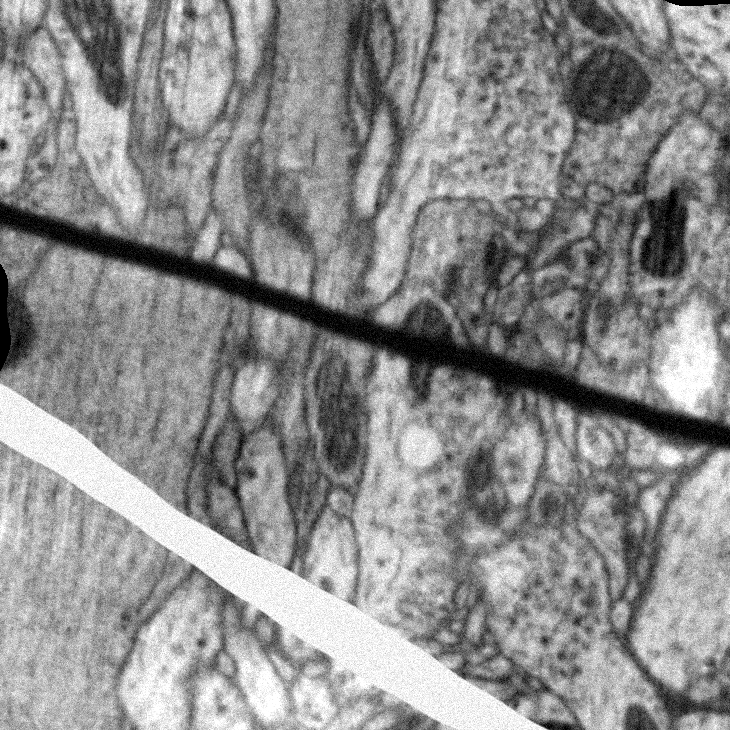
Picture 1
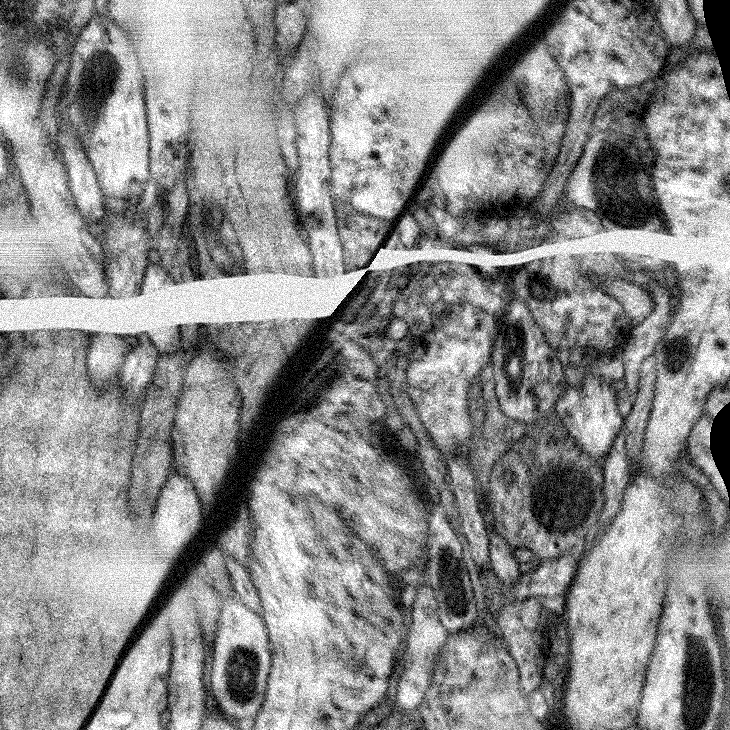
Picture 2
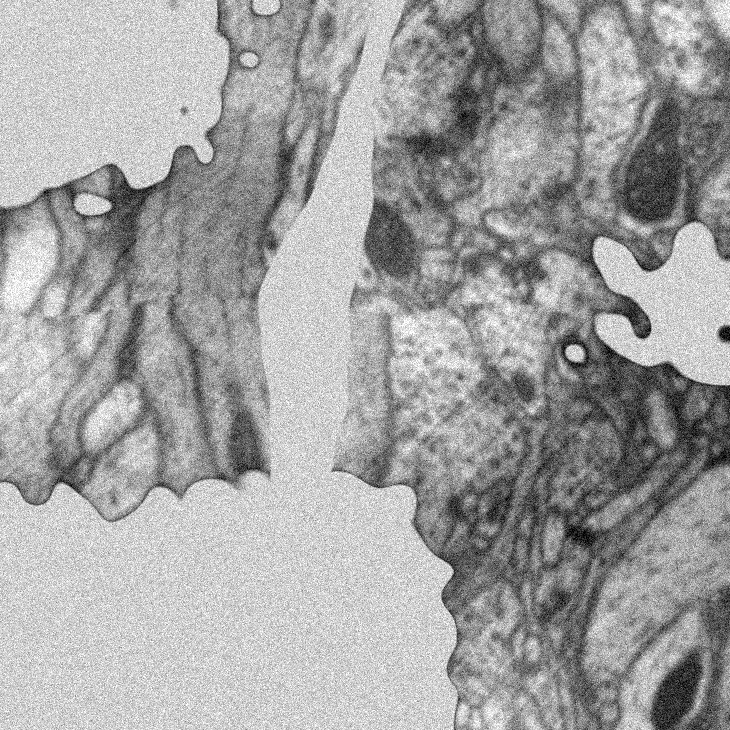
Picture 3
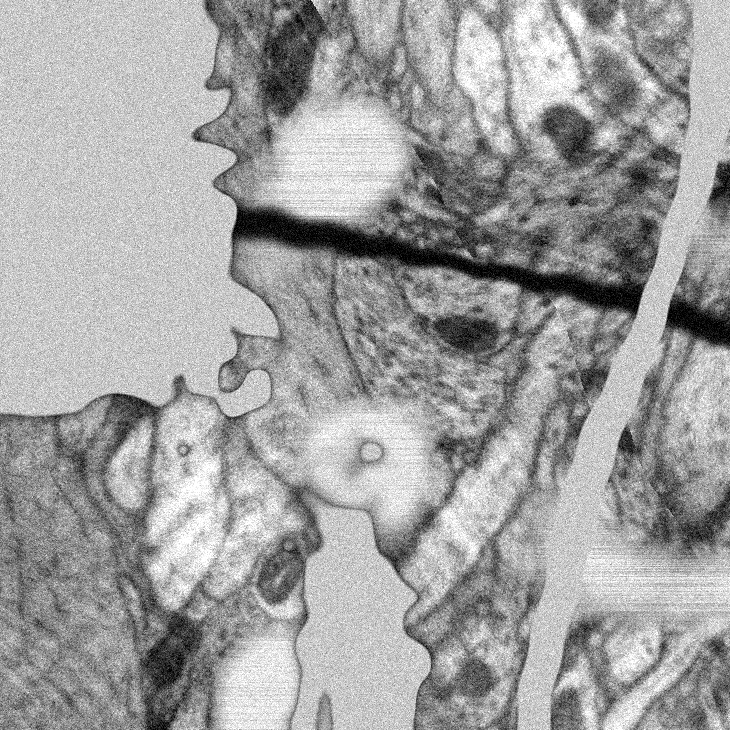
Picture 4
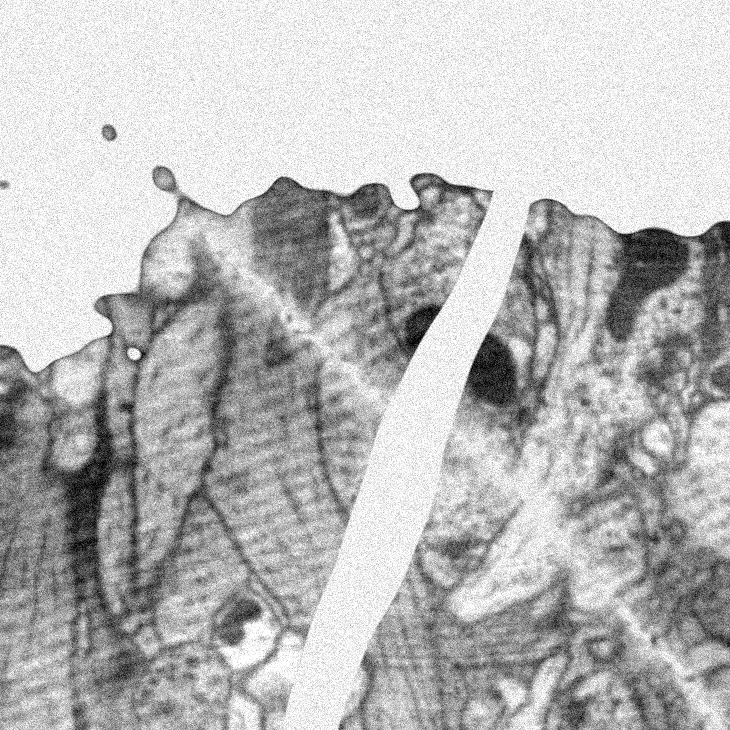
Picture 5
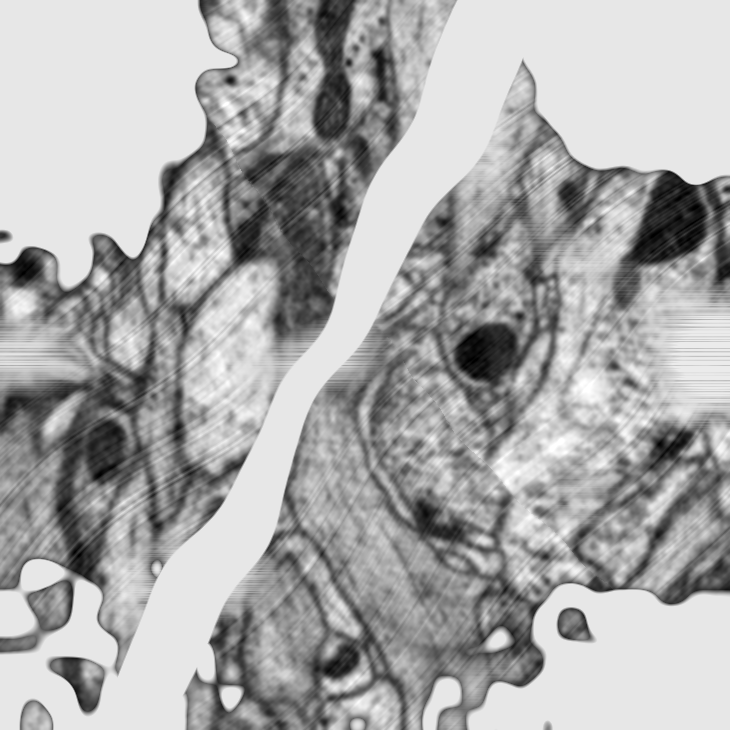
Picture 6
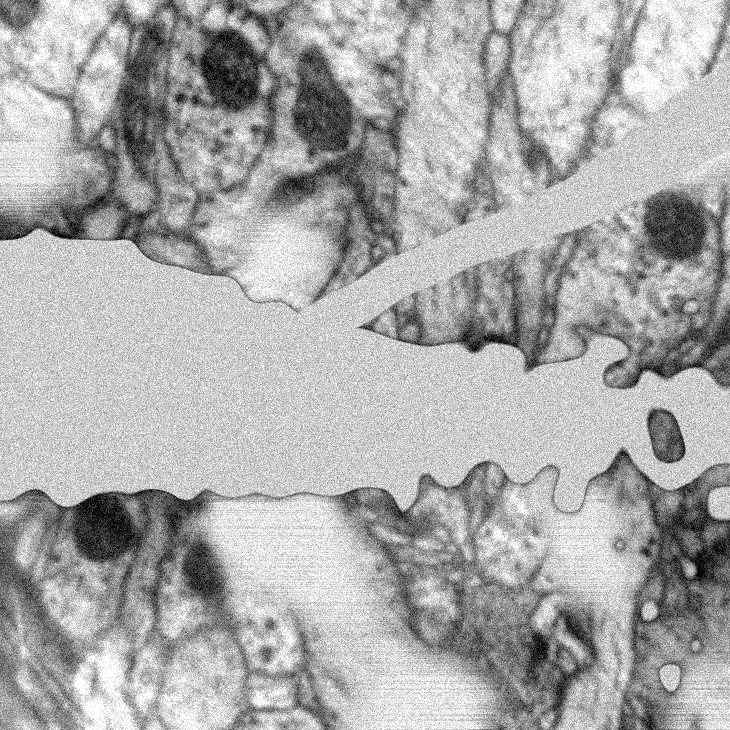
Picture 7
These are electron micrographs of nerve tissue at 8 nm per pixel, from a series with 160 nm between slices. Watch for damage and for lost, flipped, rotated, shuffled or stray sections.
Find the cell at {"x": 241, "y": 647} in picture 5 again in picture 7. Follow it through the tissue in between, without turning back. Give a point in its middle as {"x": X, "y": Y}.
{"x": 266, "y": 694}

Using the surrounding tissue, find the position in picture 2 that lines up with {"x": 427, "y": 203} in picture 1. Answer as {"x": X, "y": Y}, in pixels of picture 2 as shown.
{"x": 346, "y": 229}

